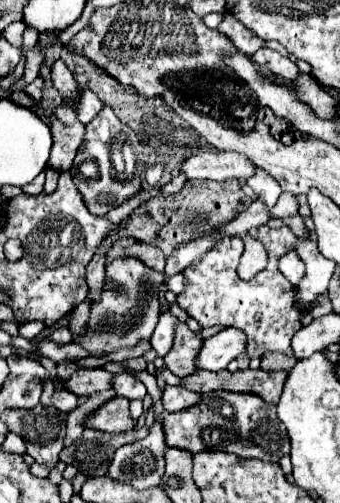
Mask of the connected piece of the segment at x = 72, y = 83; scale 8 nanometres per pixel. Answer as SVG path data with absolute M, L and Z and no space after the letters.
M58 59L52 63L52 69L50 69L50 75L52 75L52 83L54 87L60 91L60 95L68 101L74 101L78 97L78 83L76 79L72 77L72 73L68 71L68 67Z

